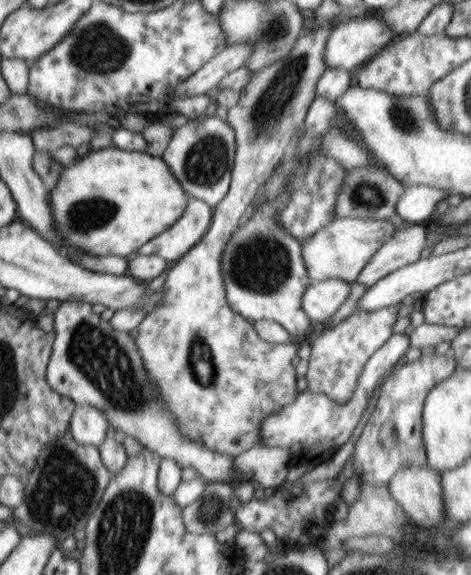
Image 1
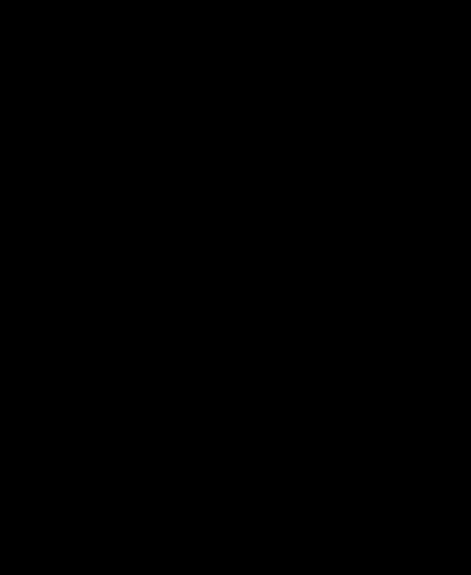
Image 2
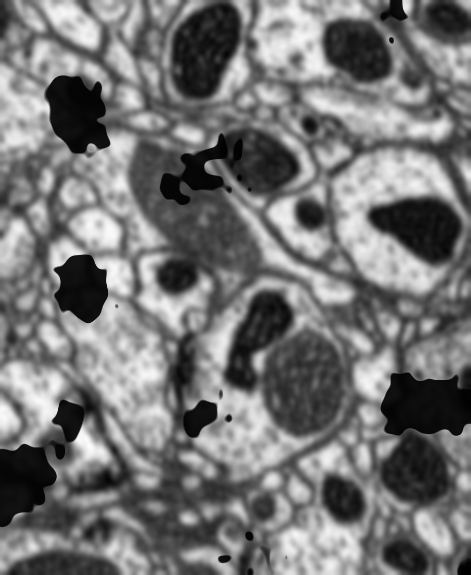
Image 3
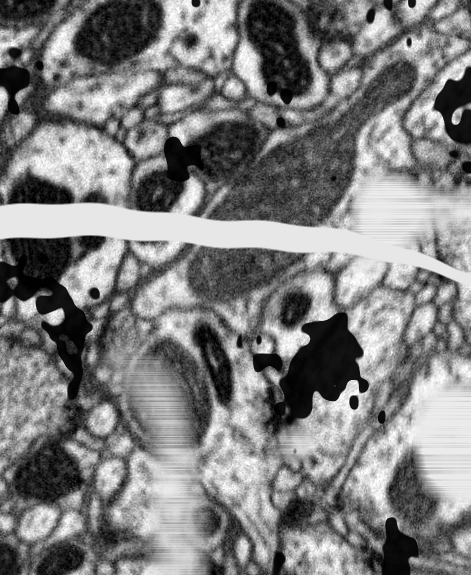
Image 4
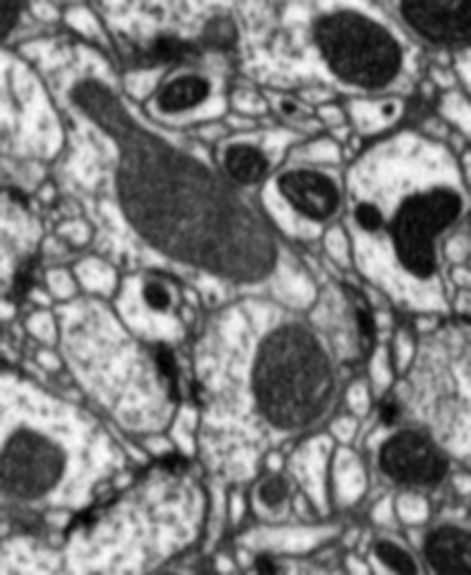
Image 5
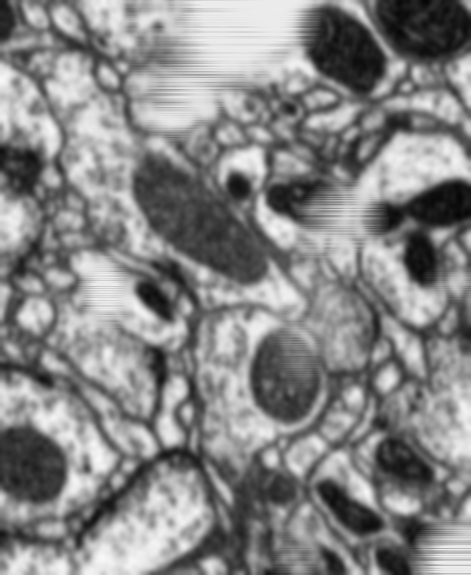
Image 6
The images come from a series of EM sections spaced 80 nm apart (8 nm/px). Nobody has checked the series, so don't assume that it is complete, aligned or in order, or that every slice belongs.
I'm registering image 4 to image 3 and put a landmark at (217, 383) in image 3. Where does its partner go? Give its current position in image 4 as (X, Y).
(246, 412)

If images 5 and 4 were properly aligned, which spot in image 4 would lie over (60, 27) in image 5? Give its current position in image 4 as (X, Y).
(425, 23)

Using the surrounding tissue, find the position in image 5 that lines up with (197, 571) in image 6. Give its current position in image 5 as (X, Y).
(201, 562)

